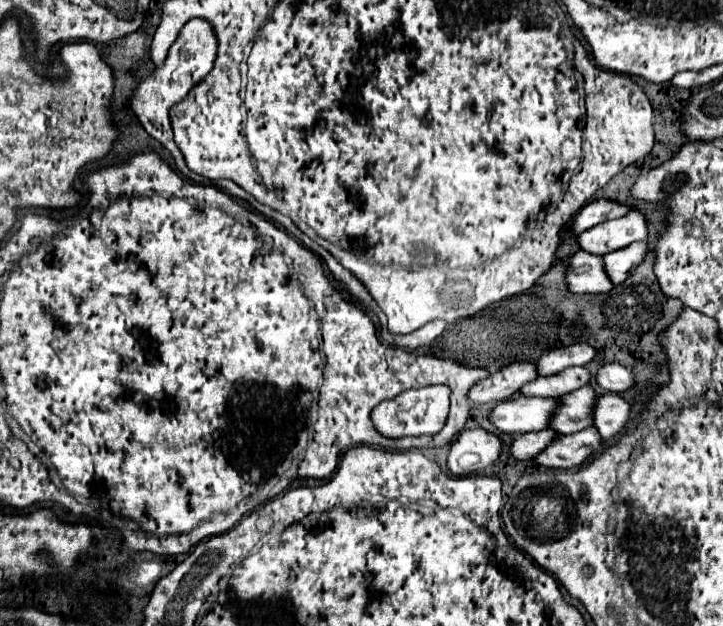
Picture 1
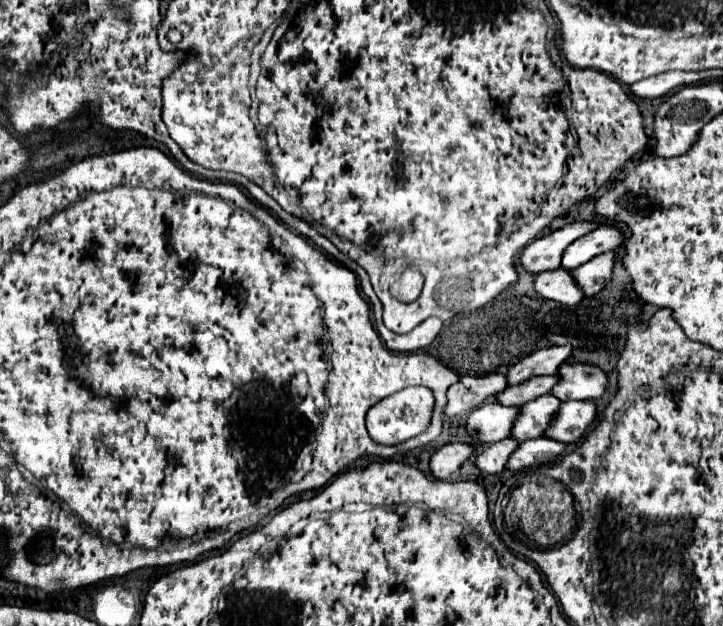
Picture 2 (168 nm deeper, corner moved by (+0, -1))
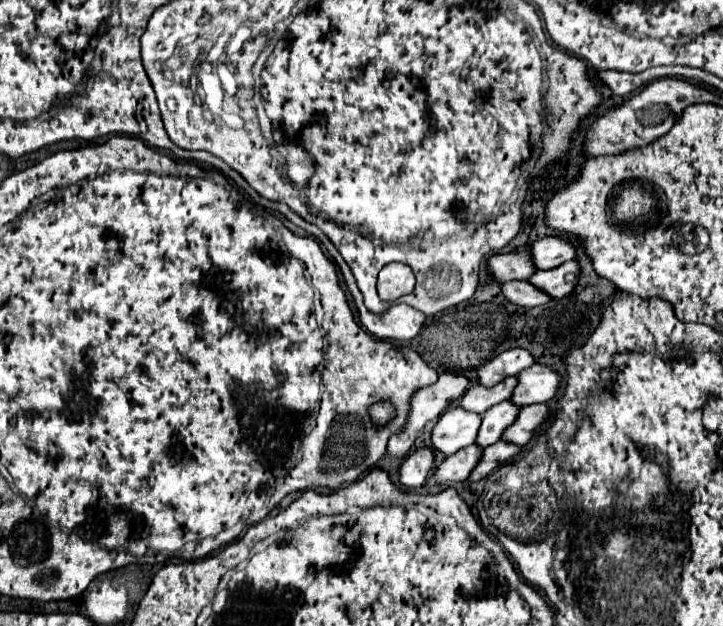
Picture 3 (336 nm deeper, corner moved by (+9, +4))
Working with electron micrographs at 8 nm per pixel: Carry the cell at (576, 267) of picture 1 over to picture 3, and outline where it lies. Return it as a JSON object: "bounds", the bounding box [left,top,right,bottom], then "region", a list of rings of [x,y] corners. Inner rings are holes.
{"bounds":[500,281,550,307],"region":[[[528,281],[504,283],[500,287],[500,291],[510,303],[514,303],[518,307],[536,307],[536,305],[544,305],[550,301],[550,297],[546,293],[542,293],[540,289],[536,289]]]}

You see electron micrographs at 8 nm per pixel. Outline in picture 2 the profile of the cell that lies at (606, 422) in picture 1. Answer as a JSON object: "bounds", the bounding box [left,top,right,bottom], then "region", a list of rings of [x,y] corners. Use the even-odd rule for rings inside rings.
{"bounds":[545,400,597,442],"region":[[[569,400],[563,402],[555,422],[551,424],[551,428],[545,432],[547,438],[559,440],[559,442],[579,442],[585,438],[587,428],[597,420],[597,404],[587,400]]]}

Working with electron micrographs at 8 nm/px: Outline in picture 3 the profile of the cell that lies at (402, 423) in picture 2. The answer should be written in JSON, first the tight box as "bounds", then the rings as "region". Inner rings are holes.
{"bounds":[370,403,394,425],"region":[[[376,403],[374,407],[370,407],[370,417],[374,423],[382,425],[394,417],[394,407],[390,403]]]}

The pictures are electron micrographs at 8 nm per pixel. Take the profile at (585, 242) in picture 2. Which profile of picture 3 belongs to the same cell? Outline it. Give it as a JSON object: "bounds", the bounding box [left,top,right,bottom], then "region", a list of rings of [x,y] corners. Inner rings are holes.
{"bounds":[528,237,576,271],"region":[[[544,237],[540,241],[534,241],[528,247],[528,251],[530,251],[532,263],[538,271],[554,269],[576,257],[576,249],[564,237]]]}

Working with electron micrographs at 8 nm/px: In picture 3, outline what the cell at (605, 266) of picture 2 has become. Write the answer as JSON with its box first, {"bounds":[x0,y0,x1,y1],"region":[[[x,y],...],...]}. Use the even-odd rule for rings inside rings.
{"bounds":[528,261,578,299],"region":[[[566,261],[556,269],[550,271],[536,271],[528,283],[538,287],[540,291],[546,291],[550,299],[562,299],[574,291],[574,285],[578,283],[578,261]]]}

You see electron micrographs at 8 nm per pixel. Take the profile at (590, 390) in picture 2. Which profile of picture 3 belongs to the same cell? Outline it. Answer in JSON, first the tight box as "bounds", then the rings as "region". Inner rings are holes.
{"bounds":[510,363,560,407],"region":[[[536,363],[534,367],[520,371],[516,379],[518,387],[514,387],[514,395],[510,397],[510,401],[518,407],[548,403],[560,387],[560,377],[556,375],[556,371],[542,363]]]}

